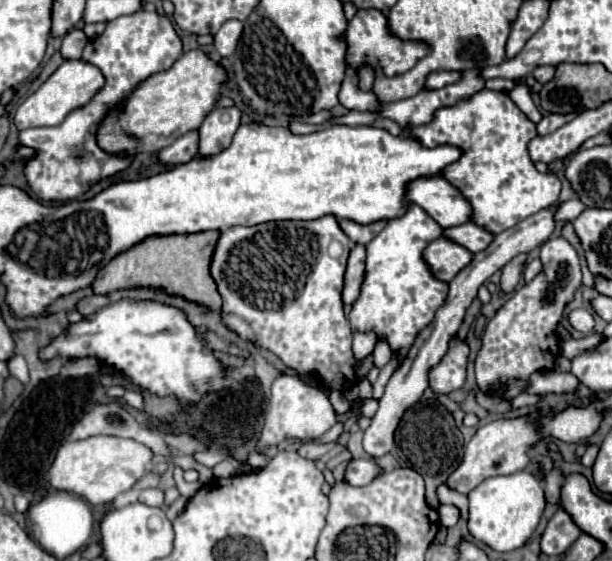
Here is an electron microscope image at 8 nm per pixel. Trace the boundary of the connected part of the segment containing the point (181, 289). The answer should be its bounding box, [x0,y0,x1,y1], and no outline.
[94,231,222,309]

